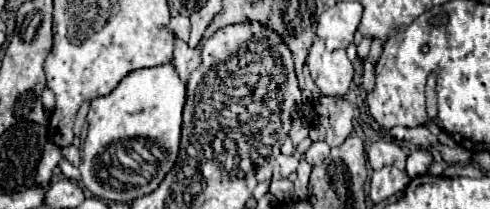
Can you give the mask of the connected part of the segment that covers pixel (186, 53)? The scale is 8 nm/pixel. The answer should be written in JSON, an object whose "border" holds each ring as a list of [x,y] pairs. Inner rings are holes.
{"border":[[[174,38],[173,63],[182,81],[188,81],[190,73],[198,67],[198,59],[200,53],[196,53],[196,49],[190,49],[184,41]]]}

